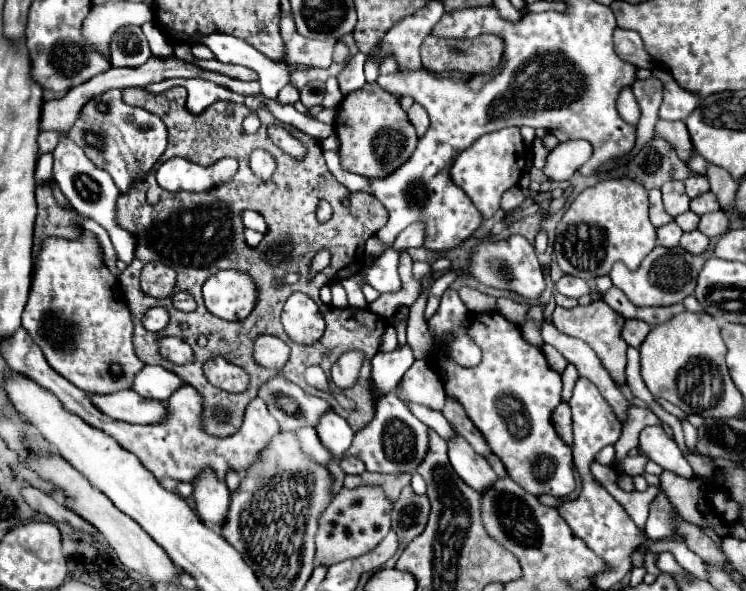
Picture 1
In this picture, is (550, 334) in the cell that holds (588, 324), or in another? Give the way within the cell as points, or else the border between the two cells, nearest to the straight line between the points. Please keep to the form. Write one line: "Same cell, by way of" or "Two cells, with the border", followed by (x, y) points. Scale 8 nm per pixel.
Two cells, with the border (551, 322), (563, 334), (580, 338), (589, 344), (597, 353), (597, 356), (599, 356), (603, 366), (613, 377), (613, 380), (620, 385)

